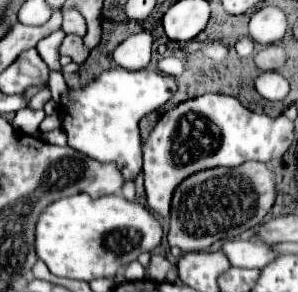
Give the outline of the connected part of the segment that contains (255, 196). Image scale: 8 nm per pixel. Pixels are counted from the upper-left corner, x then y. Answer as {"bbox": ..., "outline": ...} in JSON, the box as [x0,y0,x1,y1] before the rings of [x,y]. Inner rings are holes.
{"bbox":[169,162,275,252],"outline":[[[245,162],[237,168],[211,168],[183,180],[171,206],[169,244],[187,252],[209,250],[219,240],[237,240],[259,228],[275,202],[275,176],[263,162]]]}

